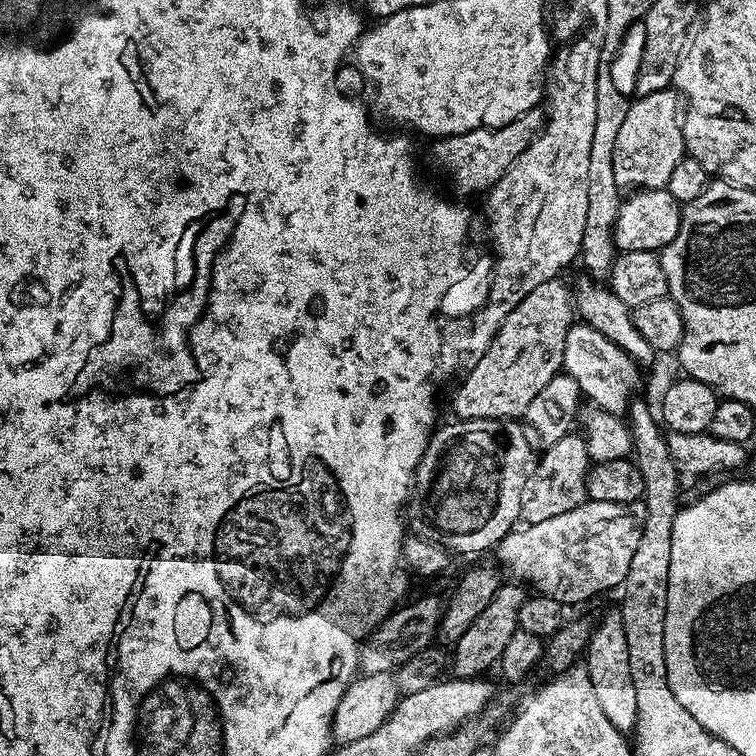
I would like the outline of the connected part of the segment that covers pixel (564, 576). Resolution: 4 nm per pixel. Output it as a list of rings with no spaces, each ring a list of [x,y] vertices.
[[[585,500],[583,503],[574,507],[572,510],[568,510],[563,514],[558,514],[557,517],[548,518],[543,522],[536,524],[529,524],[526,527],[513,530],[504,536],[499,541],[494,549],[494,555],[497,556],[497,565],[516,582],[530,582],[534,584],[535,591],[538,591],[543,596],[554,598],[561,606],[568,606],[568,604],[580,604],[588,601],[602,590],[610,590],[614,587],[616,589],[621,587],[626,578],[626,573],[630,570],[631,559],[634,558],[635,549],[638,547],[639,539],[642,534],[642,526],[645,524],[645,505],[643,501],[636,501],[630,504],[616,503],[616,502],[598,502],[597,500]]]

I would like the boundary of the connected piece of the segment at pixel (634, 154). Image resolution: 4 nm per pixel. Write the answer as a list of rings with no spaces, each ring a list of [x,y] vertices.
[[[675,91],[646,94],[629,103],[618,139],[614,141],[612,157],[617,184],[628,190],[665,187],[674,166],[685,154],[682,100]]]

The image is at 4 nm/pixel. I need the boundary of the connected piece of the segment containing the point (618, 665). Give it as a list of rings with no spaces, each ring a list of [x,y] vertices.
[[[612,608],[593,627],[585,648],[584,667],[590,674],[594,694],[597,695],[606,718],[614,723],[619,732],[631,733],[637,722],[638,702],[635,701],[634,680],[630,675],[630,654],[627,653],[626,632],[622,627],[619,609]]]

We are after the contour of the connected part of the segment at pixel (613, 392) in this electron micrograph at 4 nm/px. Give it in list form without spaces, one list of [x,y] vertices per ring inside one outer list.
[[[583,322],[573,323],[566,334],[563,371],[578,382],[581,393],[602,410],[624,414],[628,411],[632,391],[640,384],[641,369],[618,345]]]

